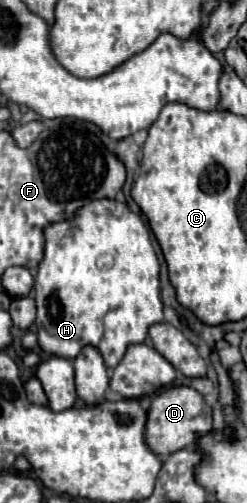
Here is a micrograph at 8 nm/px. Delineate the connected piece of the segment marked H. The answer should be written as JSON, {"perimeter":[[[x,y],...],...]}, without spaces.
{"perimeter":[[[97,199],[81,207],[71,221],[51,223],[45,229],[45,257],[34,278],[37,303],[37,339],[45,353],[75,359],[85,345],[93,345],[109,369],[117,367],[129,345],[147,341],[149,327],[163,321],[163,301],[159,295],[159,263],[149,243],[149,231],[139,215],[125,203]]]}

